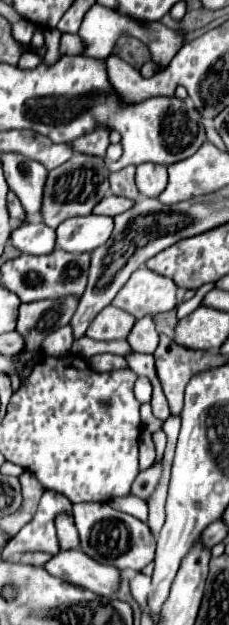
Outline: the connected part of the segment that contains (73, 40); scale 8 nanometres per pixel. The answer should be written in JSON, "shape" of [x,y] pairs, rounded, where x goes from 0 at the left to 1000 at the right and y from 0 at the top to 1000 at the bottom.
{"shape":[[[323,54],[271,58],[271,64],[262,64],[262,86],[323,90],[323,86],[349,86],[349,80],[358,80],[358,64],[341,64],[341,58],[323,58]]]}

